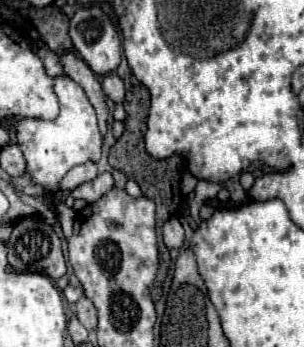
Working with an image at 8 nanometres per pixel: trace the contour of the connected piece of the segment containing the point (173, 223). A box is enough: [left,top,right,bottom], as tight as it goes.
[162,218,184,248]

